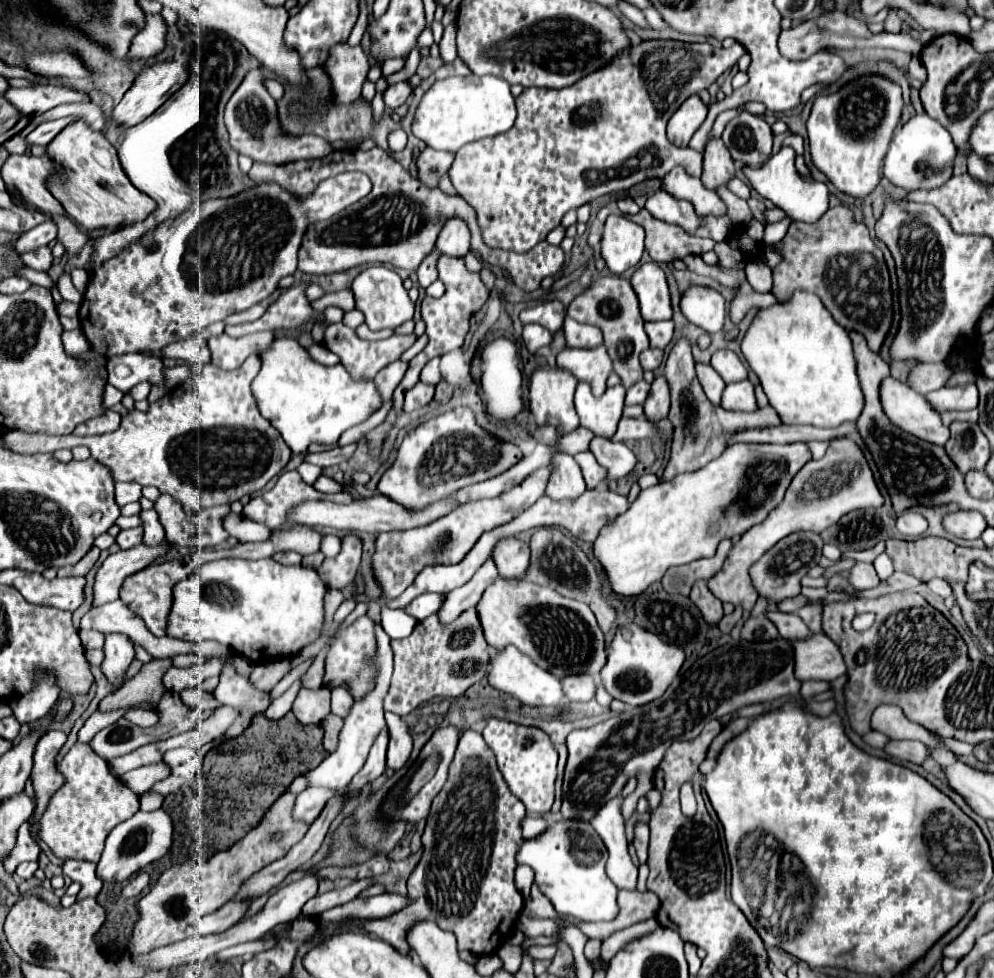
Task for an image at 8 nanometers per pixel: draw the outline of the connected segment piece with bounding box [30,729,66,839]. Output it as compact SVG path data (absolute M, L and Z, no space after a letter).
M58 729L46 731L36 741L34 747L34 767L32 767L32 781L34 781L34 791L36 791L36 815L34 815L34 825L30 829L32 837L36 839L36 821L46 809L46 803L50 795L62 785L62 775L56 773L56 763L54 757L60 751L60 747L66 743L66 733Z

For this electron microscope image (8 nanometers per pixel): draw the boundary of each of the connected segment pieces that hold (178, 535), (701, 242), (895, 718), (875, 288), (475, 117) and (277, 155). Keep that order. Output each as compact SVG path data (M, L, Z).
M160 495L154 503L154 509L160 515L166 541L172 545L204 549L222 545L230 537L224 529L224 517L230 513L230 505L212 507L210 511L202 511L202 515L194 515L194 519L186 519L180 503L174 497Z
M646 209L630 219L646 229L646 249L654 261L674 261L686 255L702 255L712 249L712 239L688 235L682 227L654 219Z
M880 705L880 707L876 707L876 711L872 715L872 729L882 731L884 735L888 735L892 739L918 739L928 747L948 749L938 739L938 735L930 733L928 729L920 727L918 723L908 721L898 705Z
M838 205L828 209L814 225L792 221L786 237L778 245L782 247L784 261L774 269L772 293L782 303L790 301L796 291L816 293L846 331L862 333L868 347L880 353L894 315L890 273L882 251L874 245L866 225L854 219L854 211Z
M496 75L448 77L436 81L422 97L412 123L412 133L428 147L458 151L460 147L476 141L476 137L492 137L508 131L514 121L516 105L514 95L510 91L510 83L506 79Z
M250 71L246 75L240 89L230 97L224 119L226 119L226 129L230 133L232 147L238 153L250 155L254 161L280 165L280 163L290 163L290 161L298 161L298 159L322 157L332 151L330 143L316 135L302 135L302 137L282 135L278 117L276 117L276 101L268 95L268 91L264 87L264 77L260 71Z

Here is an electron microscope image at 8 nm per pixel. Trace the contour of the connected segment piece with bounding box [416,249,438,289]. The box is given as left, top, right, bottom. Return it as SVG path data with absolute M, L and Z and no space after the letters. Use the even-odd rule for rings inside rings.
M434 249L432 255L428 255L428 259L424 259L422 265L420 265L418 271L416 271L418 283L420 283L422 289L426 289L430 283L434 283L434 281L438 279L438 273L436 273L436 269L434 269L434 261L436 261L436 259L438 259L438 251Z

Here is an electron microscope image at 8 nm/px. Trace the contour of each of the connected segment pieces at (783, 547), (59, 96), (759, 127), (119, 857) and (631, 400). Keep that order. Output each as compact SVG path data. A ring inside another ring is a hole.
M798 531L798 533L788 535L786 539L778 541L778 545L774 545L750 569L750 577L754 579L754 587L758 587L758 593L772 599L774 603L778 603L786 597L796 597L800 593L800 579L810 571L810 567L820 563L822 547L824 547L824 541L822 541L820 533Z
M12 87L8 91L10 103L14 103L24 115L42 115L48 109L60 105L60 103L88 103L90 95L78 89L70 87L28 87L28 89L16 89Z
M744 111L736 119L728 121L722 141L736 161L744 161L746 165L760 165L770 157L772 129L760 115Z
M162 809L150 811L150 813L138 811L130 819L116 825L110 831L110 835L106 837L106 847L104 847L104 853L98 861L96 875L104 883L106 881L118 881L118 883L126 881L134 873L138 873L142 867L146 867L148 863L164 857L170 845L172 845L172 821L170 821L170 817L164 815Z
M640 379L638 383L634 383L630 389L626 389L626 405L634 405L634 403L644 403L650 391L650 383L646 383L644 379Z

